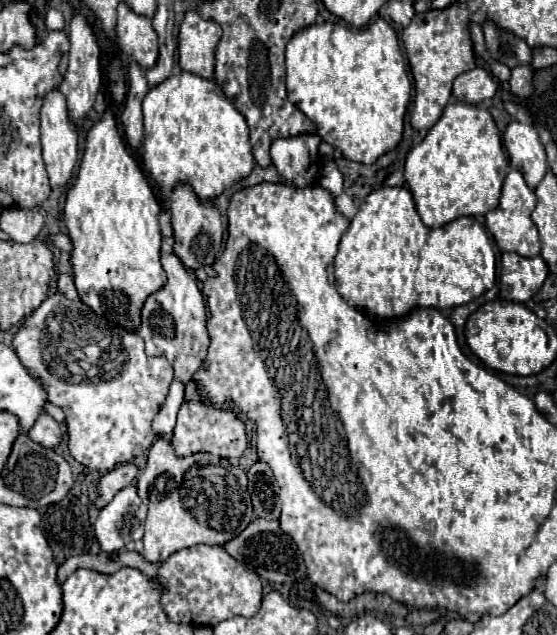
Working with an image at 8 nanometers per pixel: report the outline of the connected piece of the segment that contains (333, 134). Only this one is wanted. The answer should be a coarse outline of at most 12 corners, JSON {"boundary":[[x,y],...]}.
{"boundary":[[385,19],[287,43],[287,97],[349,161],[403,137],[411,81]]}

